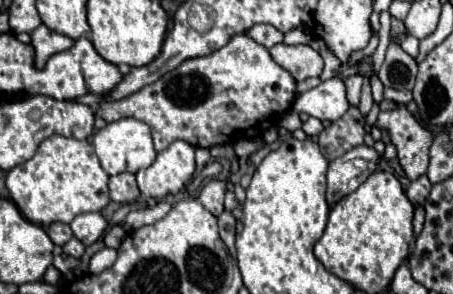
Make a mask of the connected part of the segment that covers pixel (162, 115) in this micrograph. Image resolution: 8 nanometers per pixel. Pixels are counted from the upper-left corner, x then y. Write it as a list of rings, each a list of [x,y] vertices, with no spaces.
[[[237,34],[221,50],[209,56],[185,60],[179,68],[161,76],[155,84],[143,86],[139,92],[123,100],[101,104],[97,108],[97,116],[101,116],[105,122],[115,122],[121,118],[135,118],[147,122],[157,152],[165,150],[175,140],[185,140],[193,146],[211,148],[215,144],[225,142],[233,144],[245,136],[247,138],[255,138],[257,134],[261,136],[261,132],[265,132],[273,124],[273,120],[275,124],[281,120],[281,114],[293,106],[293,100],[295,100],[293,76],[273,62],[265,46],[253,42],[247,34]]]

